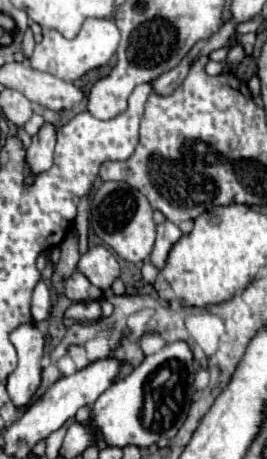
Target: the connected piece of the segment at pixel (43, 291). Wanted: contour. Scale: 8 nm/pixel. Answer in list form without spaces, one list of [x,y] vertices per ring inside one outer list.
[[[40,280],[34,288],[34,296],[32,296],[32,314],[36,314],[36,318],[44,320],[50,314],[52,302],[50,302],[50,290],[44,284],[44,280]]]

